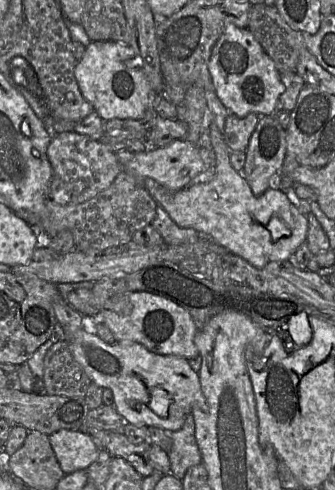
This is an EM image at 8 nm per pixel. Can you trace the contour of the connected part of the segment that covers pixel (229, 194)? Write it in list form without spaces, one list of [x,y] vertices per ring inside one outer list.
[[[214,118],[210,125],[210,140],[215,152],[215,175],[210,181],[189,184],[178,191],[170,191],[152,178],[140,180],[141,184],[179,226],[196,230],[252,266],[262,268],[269,262],[289,260],[297,248],[307,240],[307,215],[302,214],[282,190],[269,188],[260,196],[253,194],[243,174],[232,167],[231,150],[225,143],[223,133],[218,129]]]

